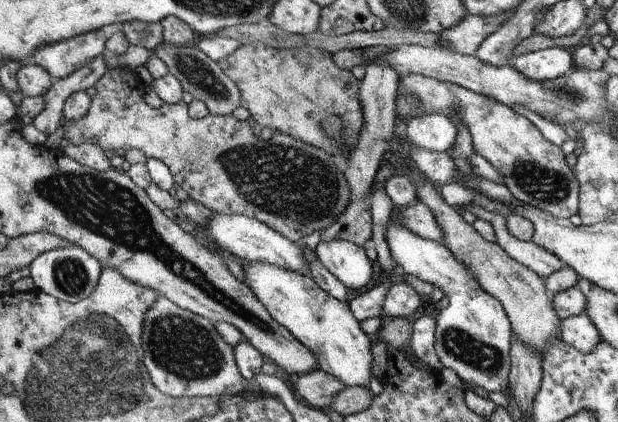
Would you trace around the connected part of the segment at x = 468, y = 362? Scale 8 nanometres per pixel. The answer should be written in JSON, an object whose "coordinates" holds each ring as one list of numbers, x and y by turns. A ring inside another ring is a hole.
{"coordinates":[[396,210,394,211,393,219,390,220,390,223,388,223,388,227,386,227,386,243,388,243,388,247,390,247,390,253,392,253,392,260,394,266,400,266,406,274,408,275,418,275,420,279,425,280,431,280,433,285,438,290,437,295,438,296,448,296,448,299,450,300,450,303,448,304,448,307,444,307,442,311,440,311,435,318,436,326,435,326,435,335,434,335,434,347,436,349,436,365,438,367,444,367,444,368,450,368,452,369,456,375,464,383,466,383,469,387,476,388,480,387,480,389,486,390,489,392,502,392,506,391,506,389,509,388,509,375,510,375,510,367,511,367,511,354,510,354,510,347,512,347,512,337,513,332,511,329,510,321,508,320,507,314,505,313,505,310,502,307,502,303,496,299,496,297,492,297,492,295,489,295,484,291,484,289,481,289,480,285,478,285,478,281,474,279,474,275,472,275,472,271,464,265,464,263,460,263,456,257,452,257,452,253,450,253,450,249,446,247,446,245,442,245,442,243,438,241,428,240,428,239,422,239,422,237,418,237,416,233,412,233,408,227,404,227,400,221,395,219]]}

